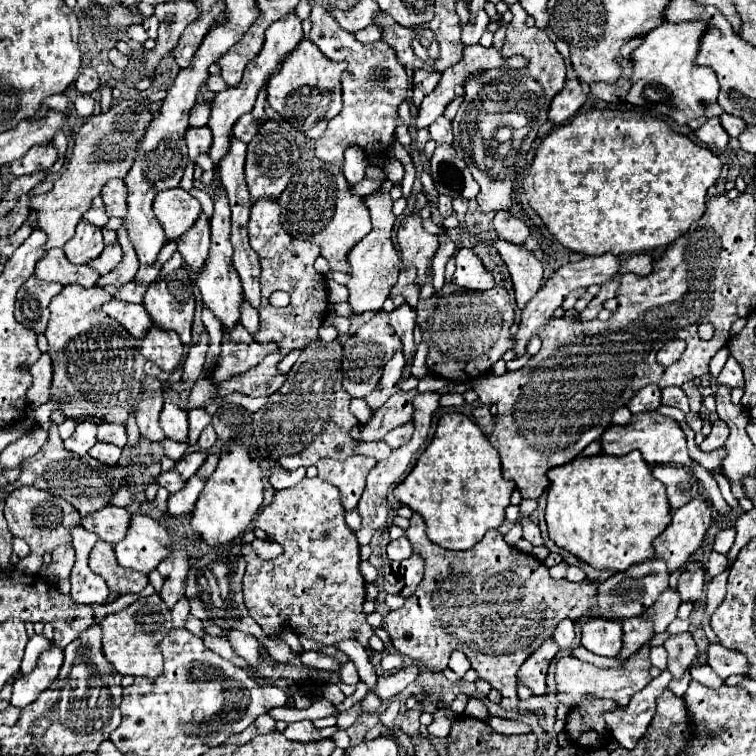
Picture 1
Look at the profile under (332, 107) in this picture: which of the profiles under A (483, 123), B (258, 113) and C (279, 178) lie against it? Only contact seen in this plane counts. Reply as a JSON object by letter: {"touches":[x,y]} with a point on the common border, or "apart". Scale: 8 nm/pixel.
{"A":"apart","B":{"touches":[267,92]},"C":{"touches":[290,124]}}

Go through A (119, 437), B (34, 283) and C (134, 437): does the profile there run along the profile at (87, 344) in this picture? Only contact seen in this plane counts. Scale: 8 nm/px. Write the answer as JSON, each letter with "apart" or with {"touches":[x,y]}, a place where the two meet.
{"A":{"touches":[116,423]},"B":{"touches":[48,308]},"C":{"touches":[127,419]}}

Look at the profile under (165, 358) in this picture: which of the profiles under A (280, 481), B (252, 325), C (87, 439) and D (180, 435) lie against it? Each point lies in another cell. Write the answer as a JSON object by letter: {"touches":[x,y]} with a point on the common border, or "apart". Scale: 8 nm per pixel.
{"A":"apart","B":"apart","C":"apart","D":"apart"}

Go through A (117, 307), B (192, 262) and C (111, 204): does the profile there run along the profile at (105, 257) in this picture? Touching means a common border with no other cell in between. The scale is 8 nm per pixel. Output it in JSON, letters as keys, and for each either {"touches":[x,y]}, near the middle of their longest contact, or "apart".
{"A":"apart","B":"apart","C":"apart"}

